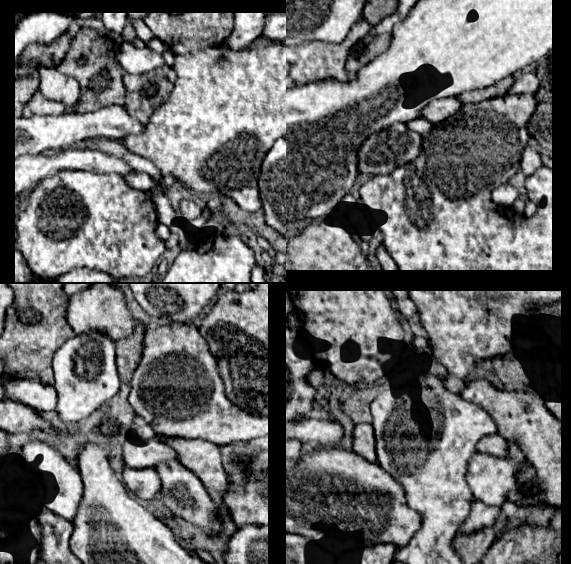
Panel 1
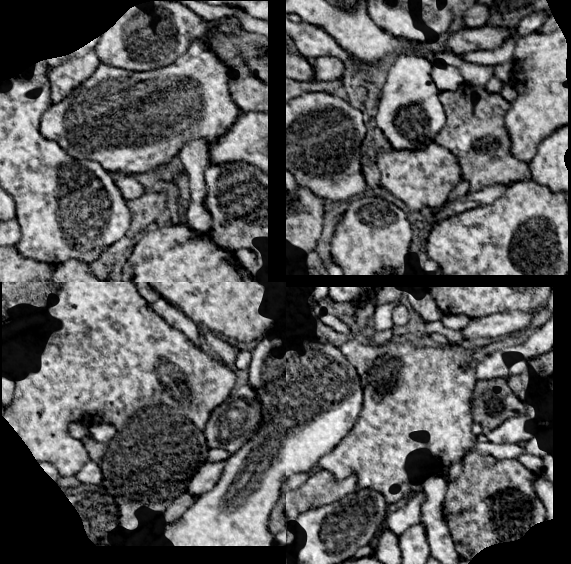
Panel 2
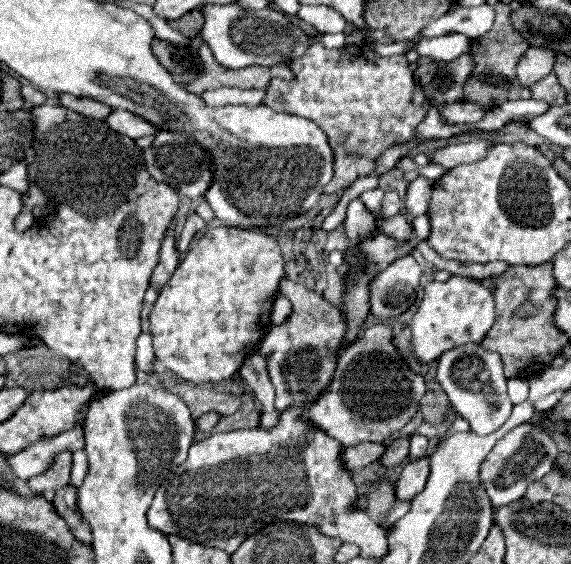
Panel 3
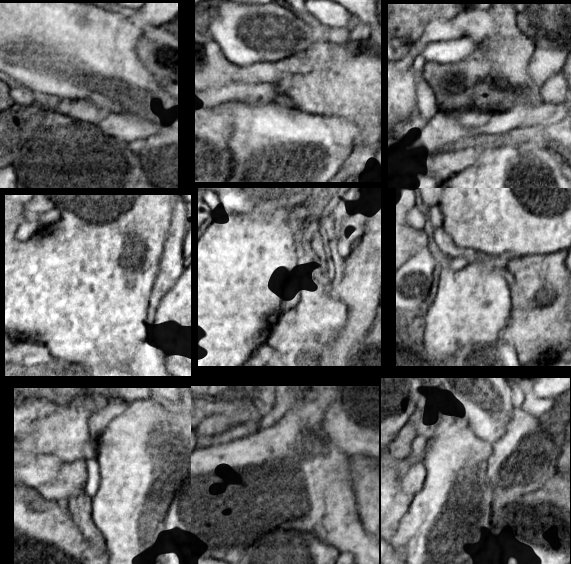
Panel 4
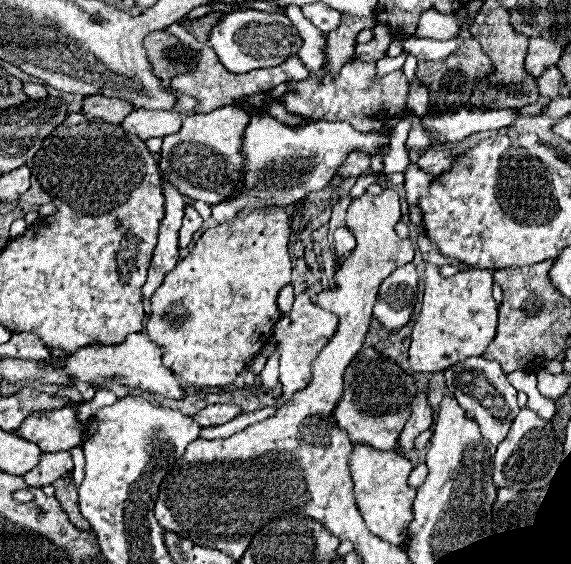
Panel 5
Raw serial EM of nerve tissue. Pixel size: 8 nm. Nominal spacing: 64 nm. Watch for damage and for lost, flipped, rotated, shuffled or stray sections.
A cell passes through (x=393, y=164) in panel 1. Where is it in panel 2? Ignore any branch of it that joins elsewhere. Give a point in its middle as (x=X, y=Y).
(x=232, y=423)

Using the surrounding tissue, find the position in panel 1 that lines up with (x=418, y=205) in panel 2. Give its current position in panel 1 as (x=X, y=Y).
(x=115, y=289)

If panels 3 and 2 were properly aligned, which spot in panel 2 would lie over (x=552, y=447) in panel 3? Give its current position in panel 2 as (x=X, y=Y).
(x=454, y=11)

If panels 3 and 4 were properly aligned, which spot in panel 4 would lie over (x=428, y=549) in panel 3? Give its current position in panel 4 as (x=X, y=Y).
(x=426, y=551)

